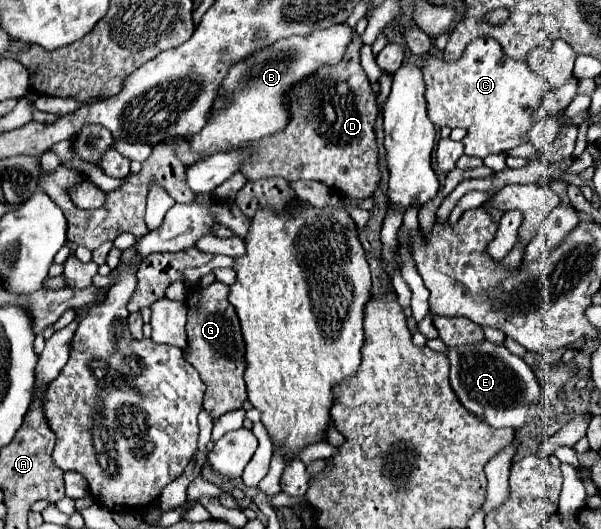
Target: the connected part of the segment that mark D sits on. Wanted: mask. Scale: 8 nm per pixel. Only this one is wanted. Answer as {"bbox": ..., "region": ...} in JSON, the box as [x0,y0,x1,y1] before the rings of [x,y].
{"bbox":[240,36,380,200],"region":[[[356,36],[352,44],[348,46],[342,64],[320,68],[314,76],[310,76],[308,80],[304,80],[292,90],[290,94],[292,120],[288,122],[288,126],[280,134],[274,134],[250,144],[252,148],[256,148],[256,156],[250,162],[246,162],[244,168],[240,170],[248,180],[272,178],[272,176],[284,176],[288,182],[316,180],[336,192],[350,196],[352,200],[364,200],[376,192],[380,184],[378,144],[376,144],[376,134],[374,134],[378,104],[376,104],[376,94],[368,82],[368,76],[360,66],[362,44],[364,44],[362,38]]]}

